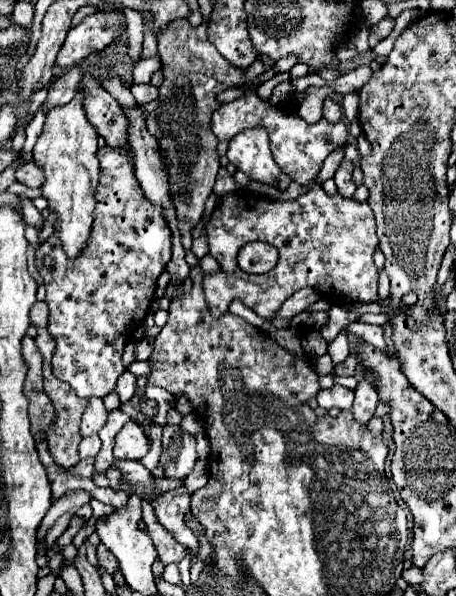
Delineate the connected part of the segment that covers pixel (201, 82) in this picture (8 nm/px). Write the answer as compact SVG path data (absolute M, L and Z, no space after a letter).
M177 19L169 25L167 31L159 33L159 55L163 61L165 81L159 87L161 97L143 105L149 113L147 129L157 137L161 153L171 159L169 167L169 191L177 211L177 227L181 231L181 243L189 251L193 245L193 229L201 221L205 211L205 201L213 193L215 177L219 171L219 155L217 143L219 139L211 131L211 113L219 107L217 93L229 87L239 87L245 81L257 77L253 75L253 67L243 71L227 63L225 57L215 49L215 45L207 39L207 25L193 27L187 19Z

